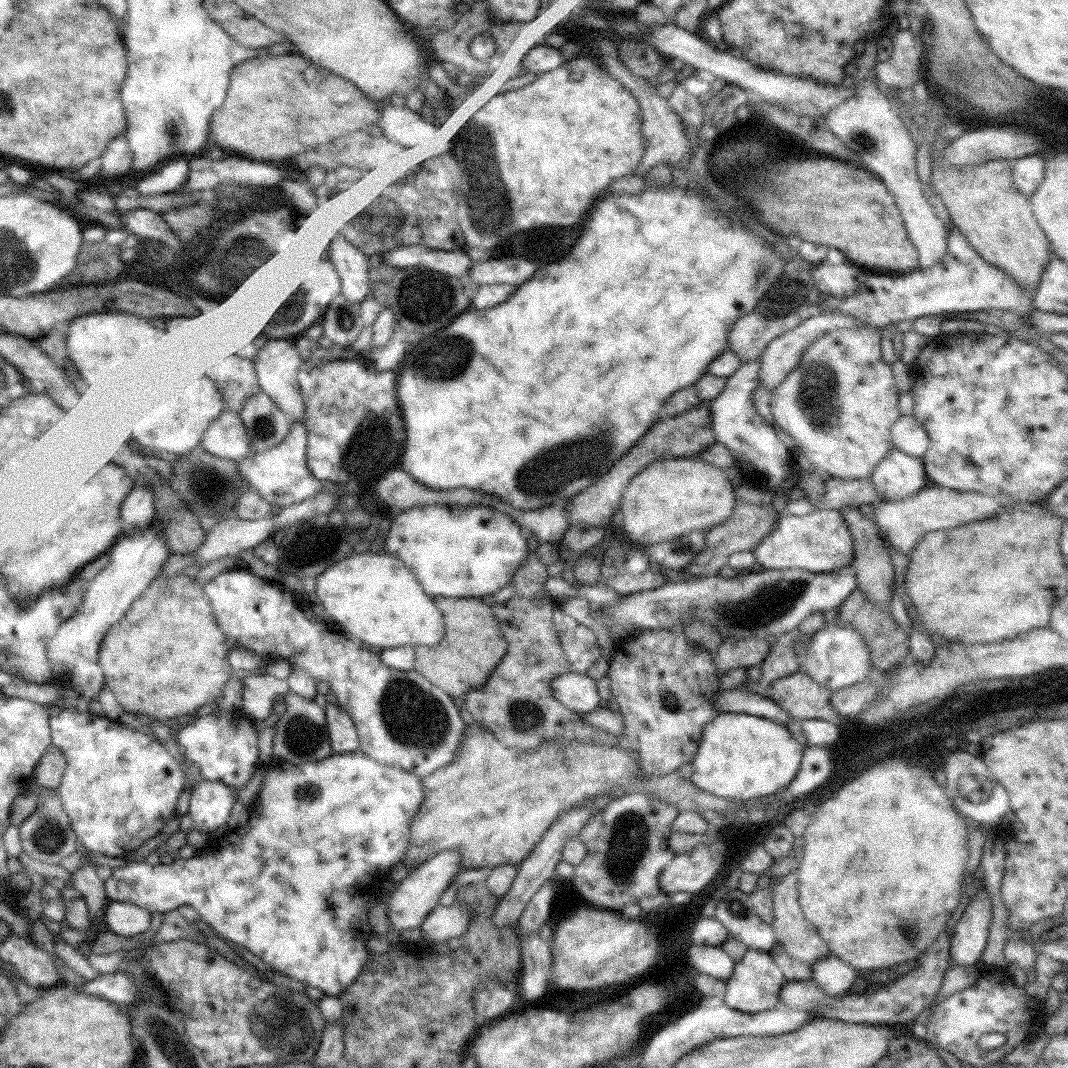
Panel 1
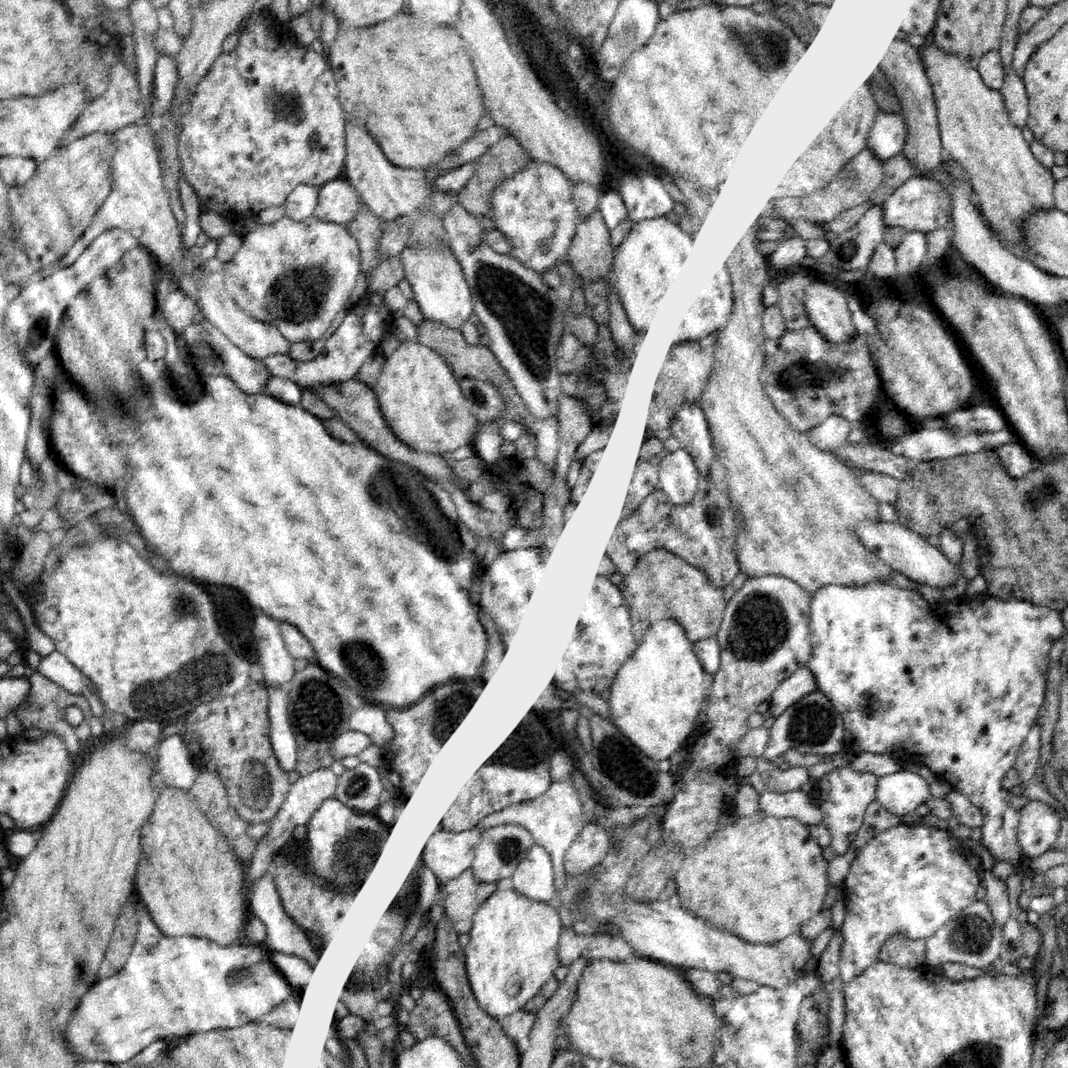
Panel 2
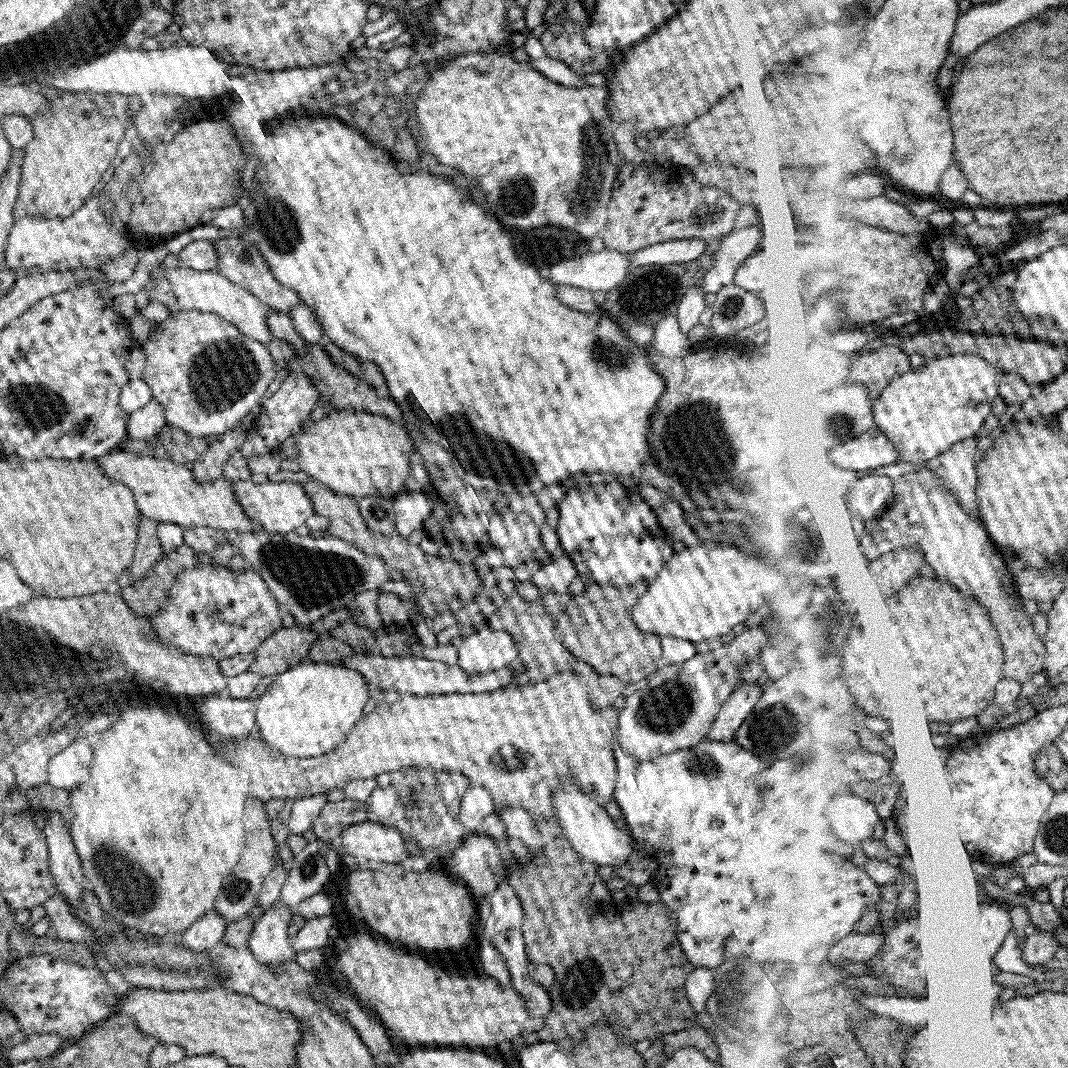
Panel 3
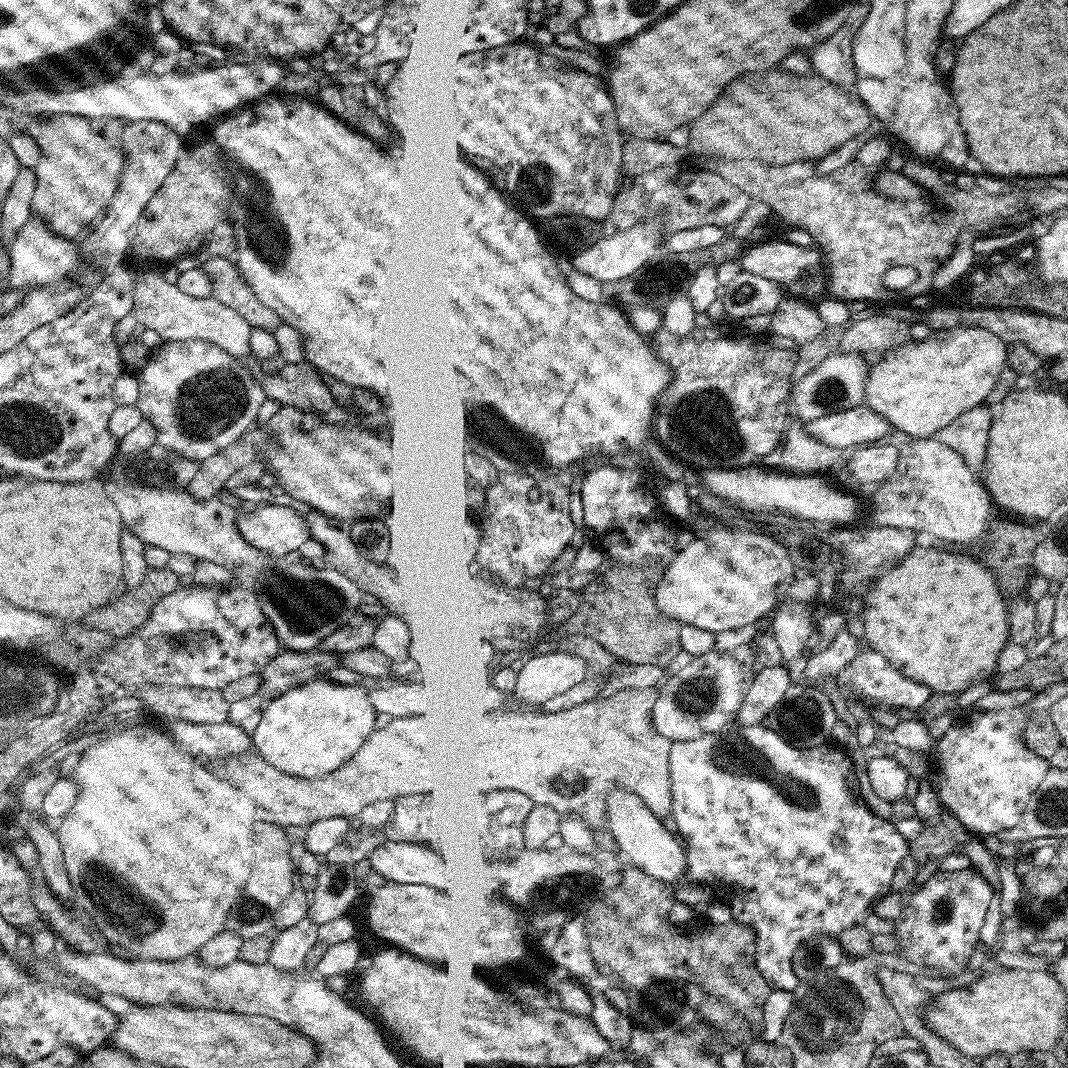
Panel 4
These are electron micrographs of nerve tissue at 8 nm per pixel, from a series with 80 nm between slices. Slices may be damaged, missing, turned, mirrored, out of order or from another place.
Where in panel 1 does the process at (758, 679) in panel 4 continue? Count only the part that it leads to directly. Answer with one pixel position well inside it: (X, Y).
(344, 738)

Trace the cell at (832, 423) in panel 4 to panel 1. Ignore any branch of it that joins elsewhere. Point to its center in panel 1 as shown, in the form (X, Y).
(229, 438)

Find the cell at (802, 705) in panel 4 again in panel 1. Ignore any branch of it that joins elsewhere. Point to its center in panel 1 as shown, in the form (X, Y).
(302, 736)

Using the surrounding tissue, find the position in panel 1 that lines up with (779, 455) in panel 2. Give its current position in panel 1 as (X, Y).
(560, 791)

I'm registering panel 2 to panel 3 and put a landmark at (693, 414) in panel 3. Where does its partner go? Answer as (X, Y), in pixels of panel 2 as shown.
(440, 724)

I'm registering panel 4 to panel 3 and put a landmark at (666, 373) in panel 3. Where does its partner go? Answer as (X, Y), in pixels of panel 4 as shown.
(678, 363)

